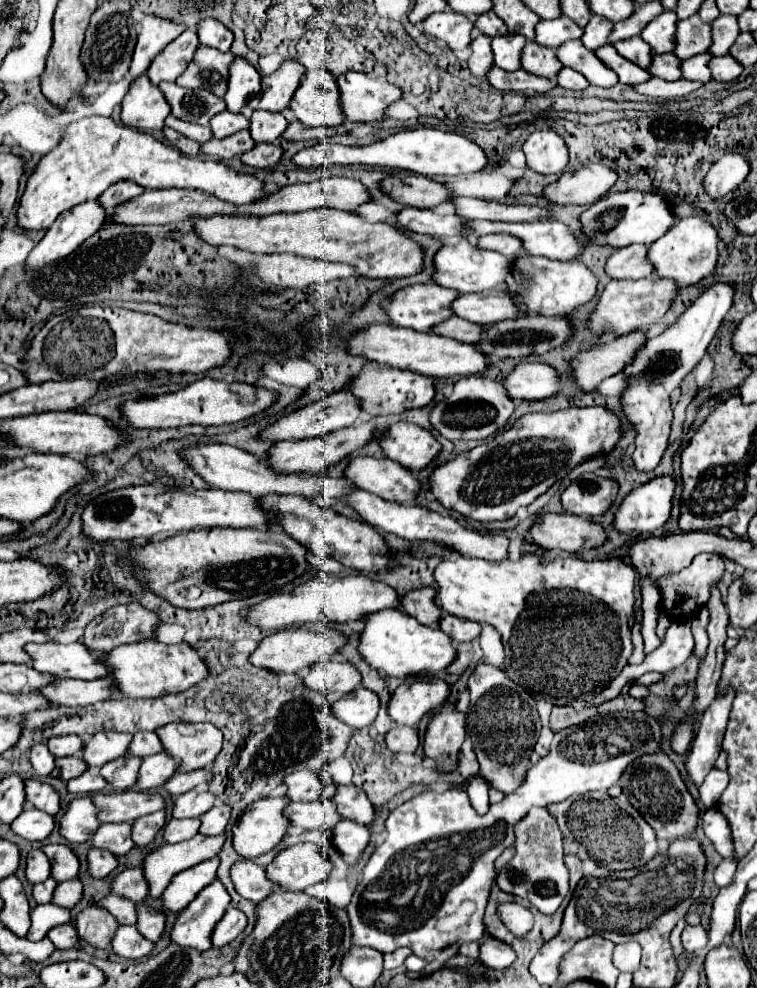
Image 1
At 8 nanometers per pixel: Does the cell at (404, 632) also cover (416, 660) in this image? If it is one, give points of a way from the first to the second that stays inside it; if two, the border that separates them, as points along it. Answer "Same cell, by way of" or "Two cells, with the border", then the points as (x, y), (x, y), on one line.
Same cell, by way of (407, 647)

